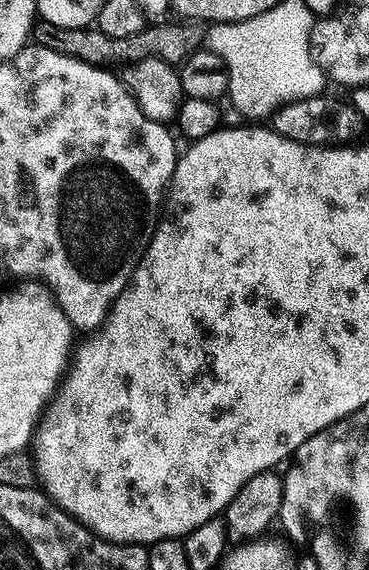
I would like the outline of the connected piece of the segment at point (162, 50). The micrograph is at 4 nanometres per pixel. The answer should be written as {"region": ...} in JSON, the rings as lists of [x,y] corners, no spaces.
{"region":[[[158,21],[155,25],[147,25],[140,33],[136,33],[131,39],[113,39],[108,37],[104,32],[90,27],[57,27],[51,23],[39,22],[36,27],[36,39],[41,46],[48,49],[56,49],[56,53],[64,53],[76,57],[85,63],[93,63],[95,65],[112,65],[116,59],[126,59],[122,61],[133,61],[135,59],[163,59],[165,63],[171,65],[181,65],[194,51],[199,50],[204,43],[204,31],[197,22],[194,21],[178,21],[182,23],[162,23],[166,21]]]}

